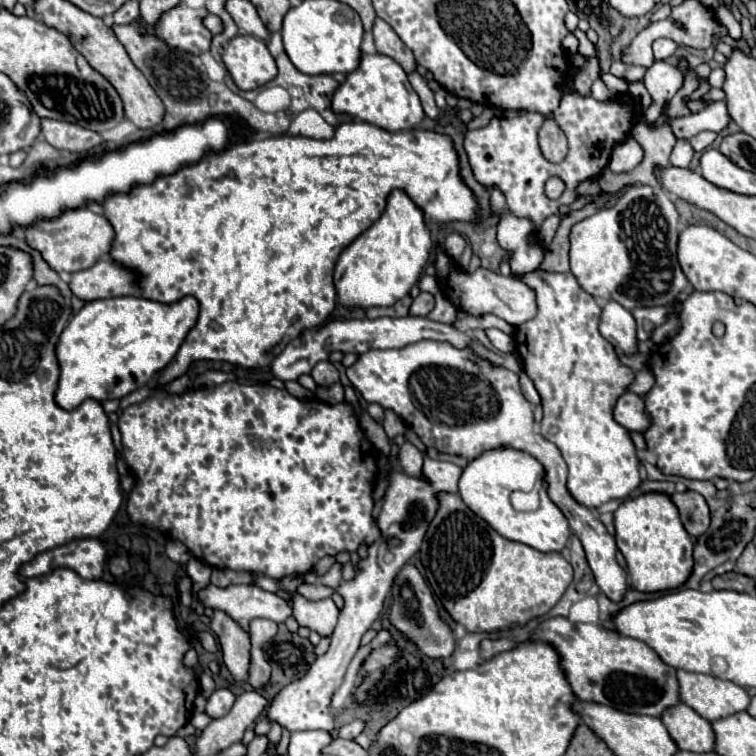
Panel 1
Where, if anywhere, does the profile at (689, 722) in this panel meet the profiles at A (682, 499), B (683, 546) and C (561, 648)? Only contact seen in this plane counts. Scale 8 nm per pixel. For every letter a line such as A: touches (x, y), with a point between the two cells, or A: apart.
A: apart
B: apart
C: touches (669, 706)

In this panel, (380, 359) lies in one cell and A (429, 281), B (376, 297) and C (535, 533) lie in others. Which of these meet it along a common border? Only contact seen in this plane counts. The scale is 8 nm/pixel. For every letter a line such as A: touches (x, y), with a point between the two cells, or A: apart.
A: apart
B: apart
C: touches (513, 448)

